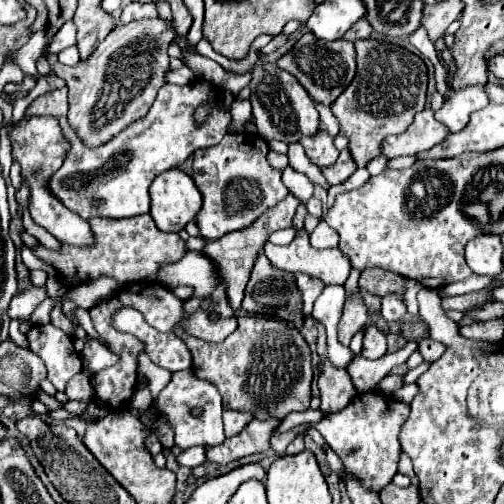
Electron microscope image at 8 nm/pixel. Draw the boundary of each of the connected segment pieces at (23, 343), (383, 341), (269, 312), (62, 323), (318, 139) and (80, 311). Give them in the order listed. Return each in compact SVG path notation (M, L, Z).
M12 319L9 325L9 337L20 347L28 349L28 342L25 334L19 330L20 321Z
M376 326L366 328L364 334L364 348L362 348L362 356L364 358L380 358L387 353L387 339L382 330L378 330Z
M260 252L256 262L254 262L254 268L252 268L252 274L250 274L250 280L248 280L248 286L246 286L246 296L242 300L242 308L250 314L260 314L260 316L274 316L274 318L282 318L282 320L292 320L296 324L296 328L302 328L302 322L304 322L304 316L302 316L302 296L296 288L296 280L294 280L294 274L290 272L282 272L278 268L274 268L266 256Z
M54 308L52 312L50 312L50 322L56 326L56 328L60 328L60 330L64 330L70 338L76 338L76 334L74 334L74 324L72 324L72 320L68 320L64 314L62 314L62 310L60 308Z
M322 128L322 130L318 130L316 134L312 134L312 136L302 136L300 138L300 144L304 146L304 150L306 150L306 156L316 164L316 166L330 166L330 164L334 164L334 160L338 158L338 150L336 150L336 146L334 146L334 140L332 140L332 136Z
M78 308L75 311L75 317L78 323L85 329L88 333L88 336L94 336L96 340L100 340L98 338L98 334L96 334L96 330L94 330L94 326L92 324L89 311L83 308Z

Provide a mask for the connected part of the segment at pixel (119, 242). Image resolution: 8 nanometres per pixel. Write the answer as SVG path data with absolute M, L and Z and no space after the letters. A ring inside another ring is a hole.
M142 214L136 218L110 219L94 217L88 220L94 244L92 246L72 246L60 244L60 250L48 250L42 244L32 248L34 256L44 260L48 266L54 268L56 278L66 288L76 288L80 284L88 284L102 276L114 278L118 284L140 282L140 280L156 280L158 270L166 264L178 262L186 252L186 242L178 234L158 232L150 214Z

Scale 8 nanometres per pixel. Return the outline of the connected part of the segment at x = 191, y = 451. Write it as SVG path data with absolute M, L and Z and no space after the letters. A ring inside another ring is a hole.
M194 446L194 448L188 448L188 450L182 452L176 460L178 460L178 464L188 466L188 468L202 466L202 464L208 460L208 458L206 458L206 446Z

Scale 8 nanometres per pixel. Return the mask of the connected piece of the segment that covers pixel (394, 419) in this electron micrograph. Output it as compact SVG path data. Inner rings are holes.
M378 390L364 392L354 396L354 400L340 412L324 416L316 428L328 442L328 446L340 456L346 466L346 474L354 476L362 488L372 492L382 492L384 486L392 482L392 476L398 468L400 444L398 444L398 428L402 420L406 420L410 412L410 404L404 404L392 396L386 396Z

